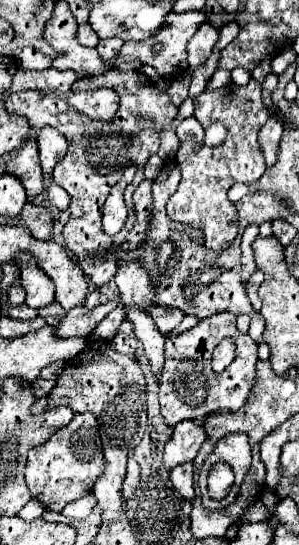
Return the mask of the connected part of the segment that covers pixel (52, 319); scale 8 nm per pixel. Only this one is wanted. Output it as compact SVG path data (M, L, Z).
M52 303L52 305L48 305L48 307L44 307L44 309L38 309L38 311L36 311L36 315L40 315L40 317L44 317L48 325L52 325L52 327L56 327L56 325L60 325L60 321L64 319L64 315L66 315L66 311L64 311L64 309L60 309L60 305L58 305L58 303Z

